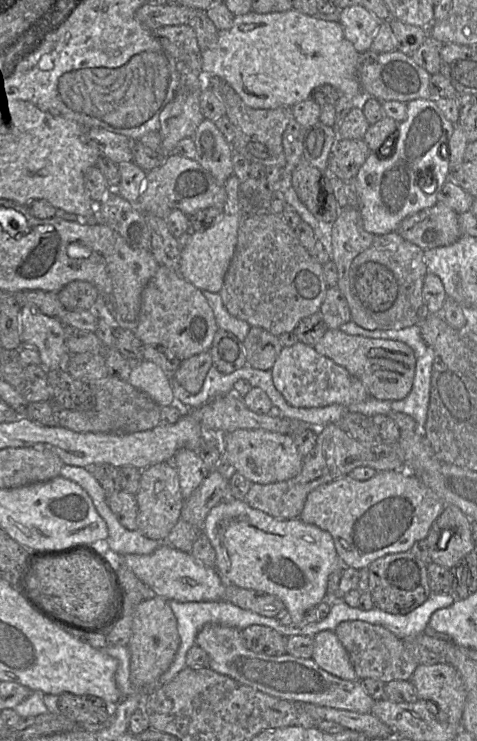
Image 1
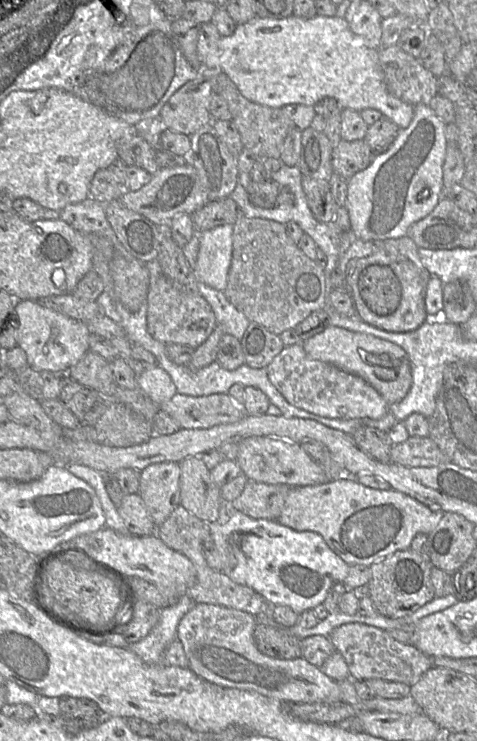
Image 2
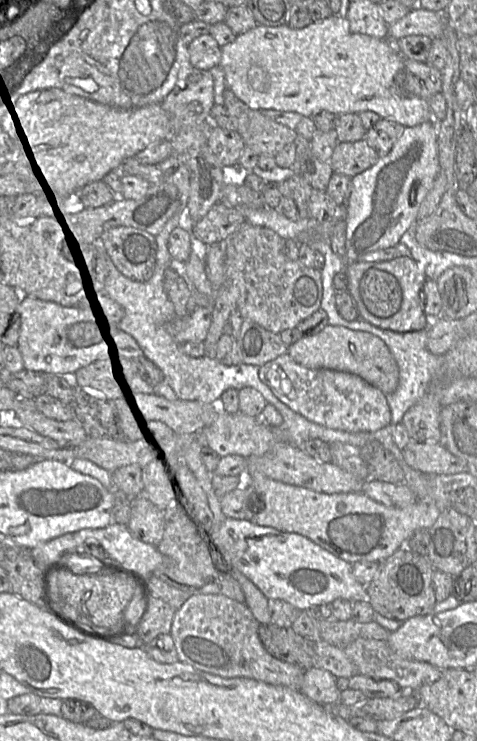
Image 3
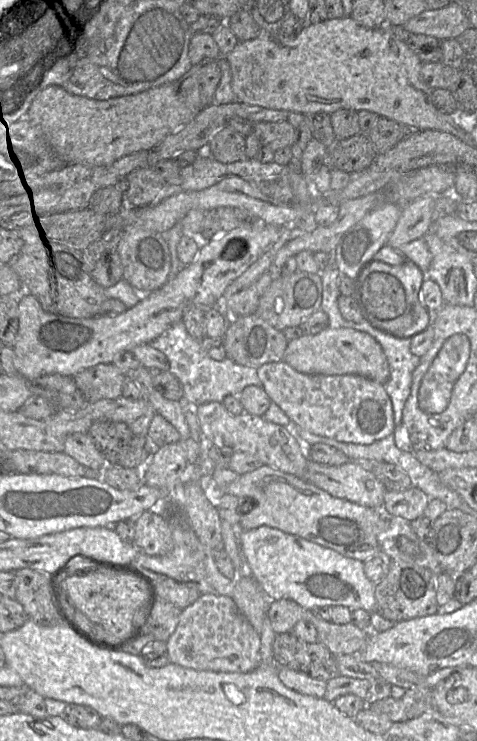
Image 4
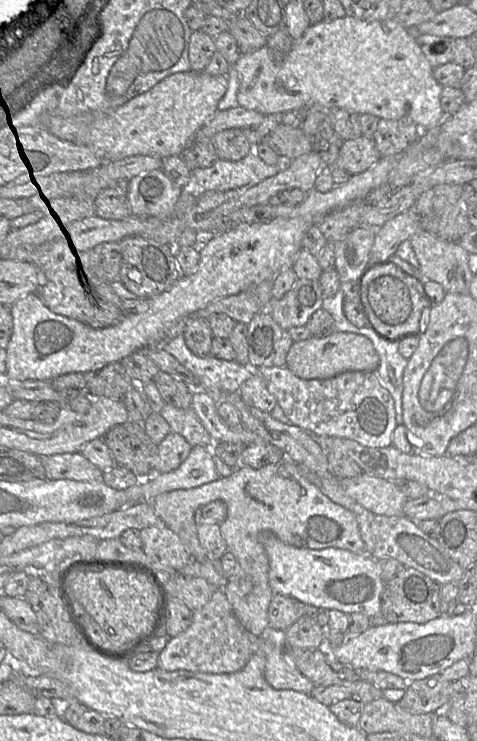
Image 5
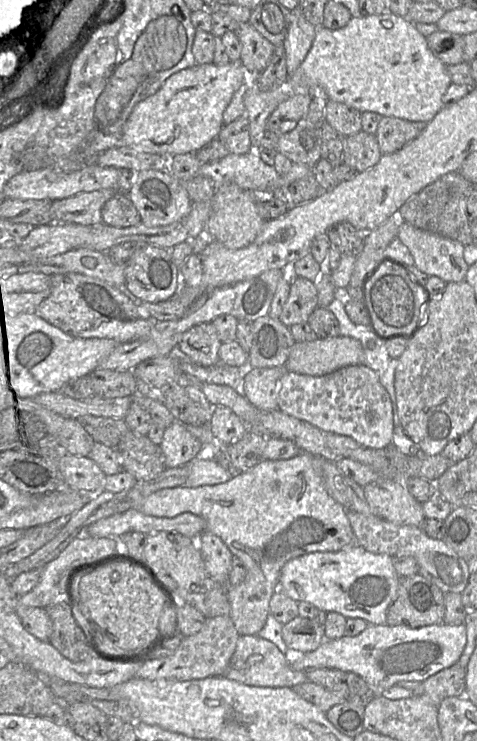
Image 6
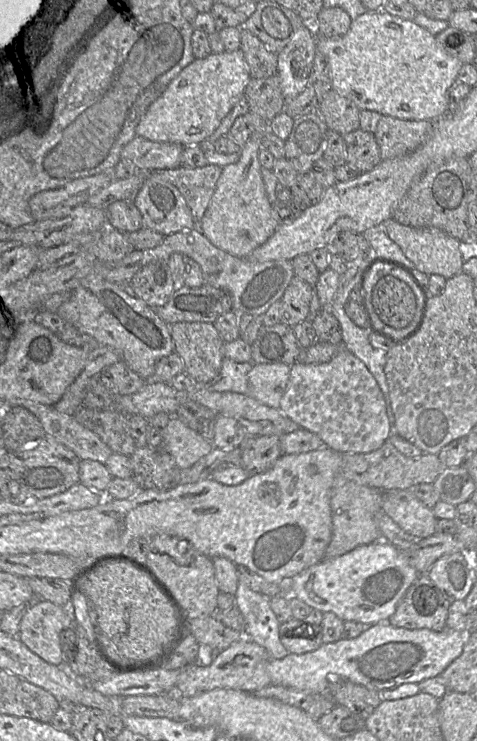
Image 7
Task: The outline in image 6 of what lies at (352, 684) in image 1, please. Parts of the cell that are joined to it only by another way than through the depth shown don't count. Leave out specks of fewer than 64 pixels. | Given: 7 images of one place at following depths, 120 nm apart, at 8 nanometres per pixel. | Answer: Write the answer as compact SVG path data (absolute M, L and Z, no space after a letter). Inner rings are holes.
M230 615L206 618L201 630L194 635L184 637L171 655L153 660L148 659L143 663L135 678L150 681L167 679L190 681L223 676L235 652L239 637Z

